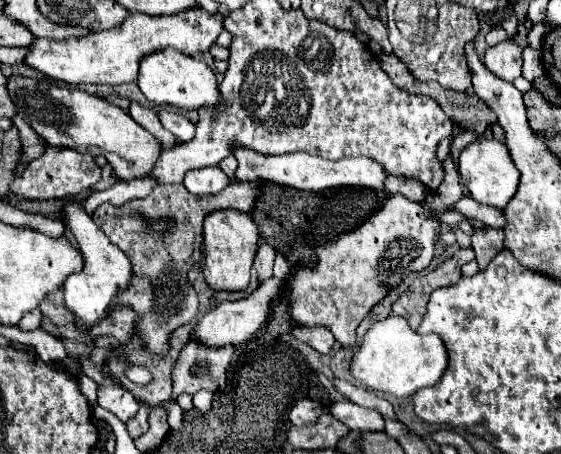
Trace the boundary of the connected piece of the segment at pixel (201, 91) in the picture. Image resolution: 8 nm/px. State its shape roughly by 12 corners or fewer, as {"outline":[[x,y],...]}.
{"outline":[[174,48],[140,60],[148,100],[182,110],[218,104],[212,68]]}

